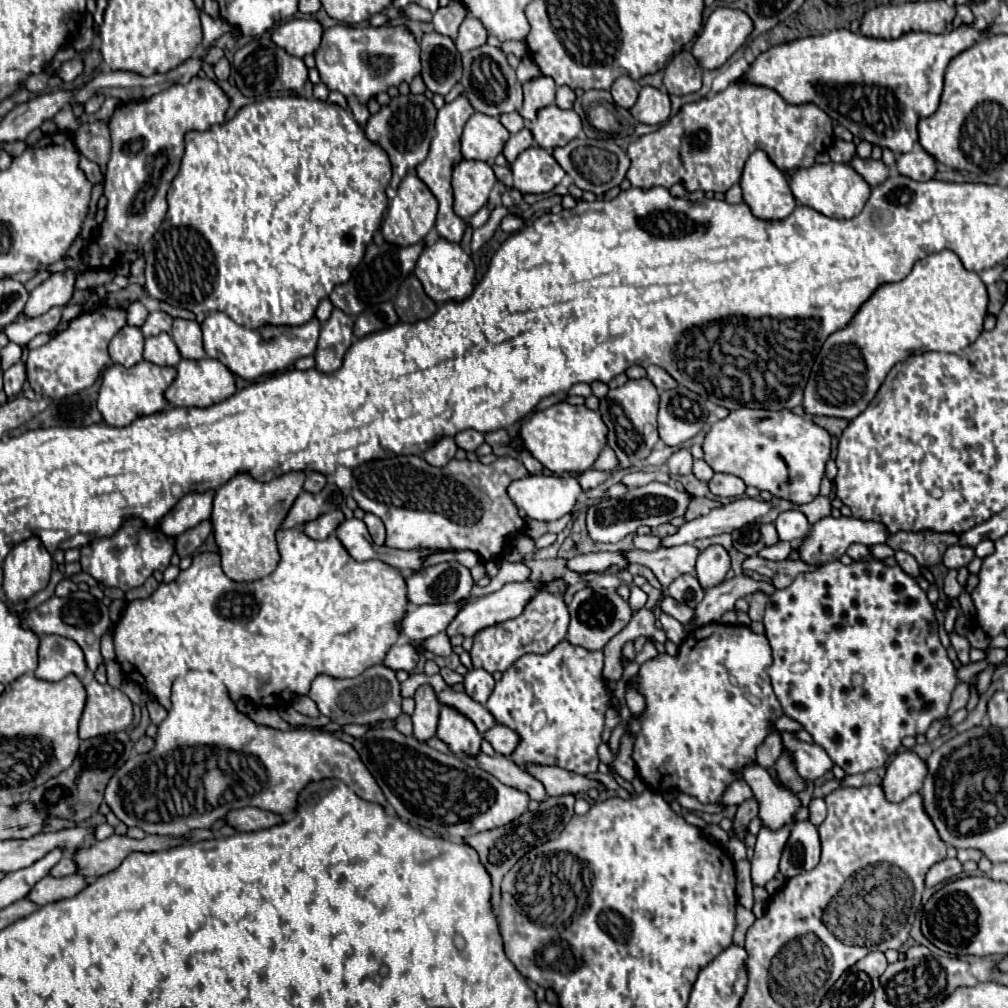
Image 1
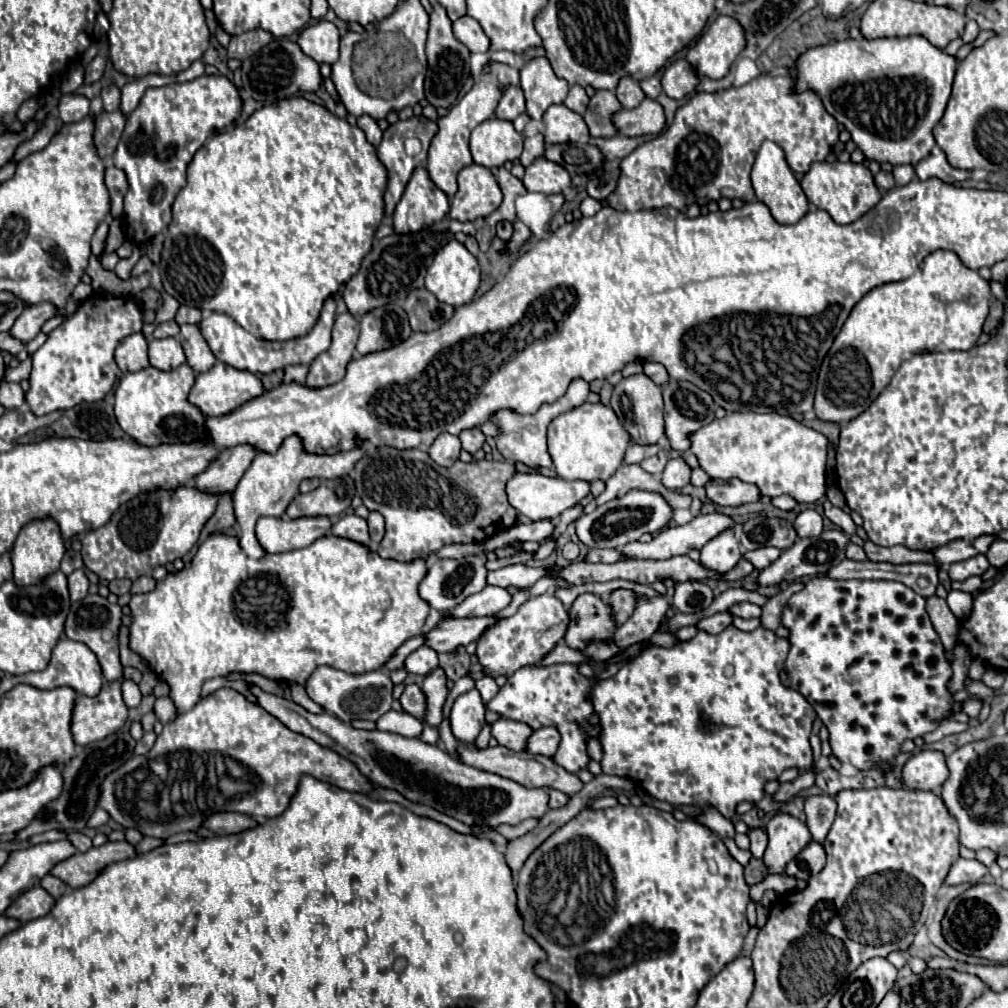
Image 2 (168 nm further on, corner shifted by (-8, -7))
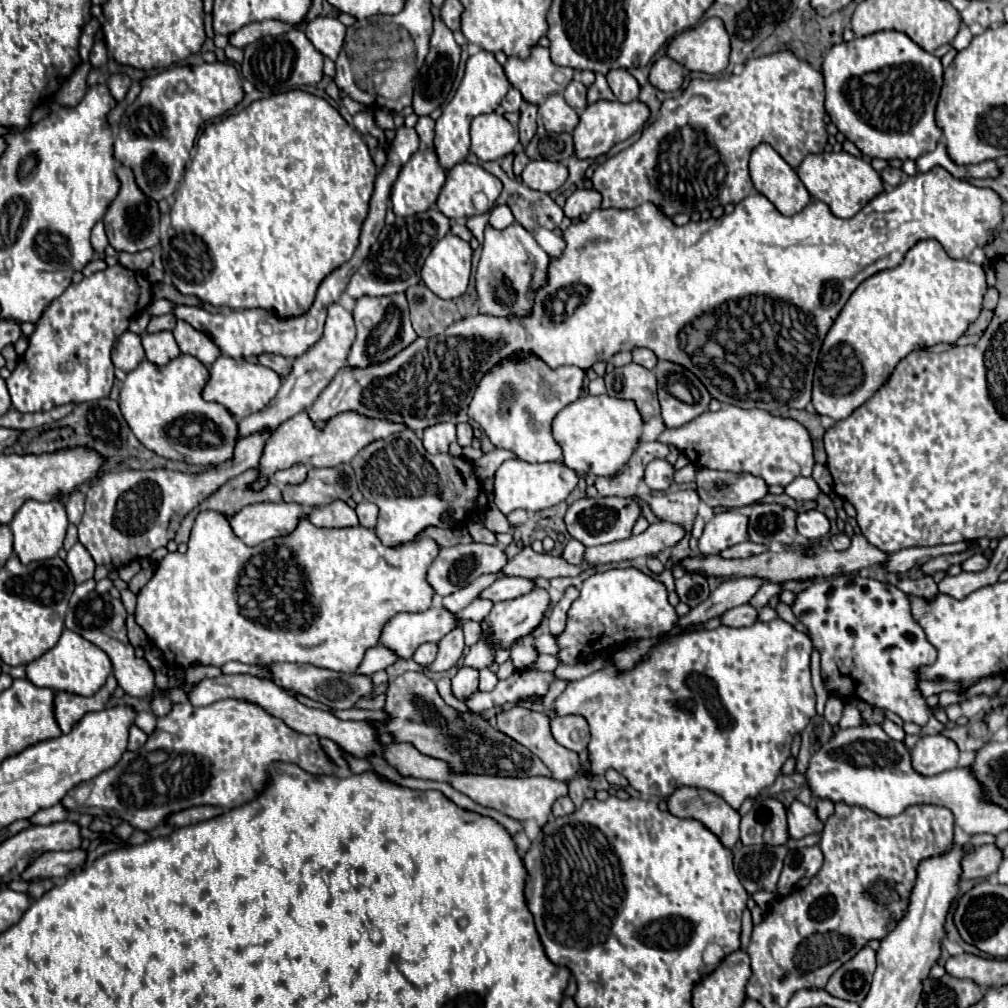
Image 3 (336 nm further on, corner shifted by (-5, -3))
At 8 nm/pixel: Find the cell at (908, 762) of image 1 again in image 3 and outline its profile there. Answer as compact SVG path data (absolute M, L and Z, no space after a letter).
M924 735L910 751L912 767L920 775L938 775L958 767L958 747L948 737Z

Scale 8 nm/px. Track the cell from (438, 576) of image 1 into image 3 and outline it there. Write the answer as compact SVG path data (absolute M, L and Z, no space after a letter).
M470 543L470 545L454 545L448 549L440 549L438 557L434 559L434 563L428 569L428 585L434 589L434 593L438 593L440 597L452 595L458 589L468 587L474 579L478 579L480 575L486 573L496 573L506 565L508 557L500 547L492 547L492 545L484 545L484 543Z

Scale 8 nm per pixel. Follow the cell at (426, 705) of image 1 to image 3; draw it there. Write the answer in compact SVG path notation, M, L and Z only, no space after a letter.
M462 627L454 629L452 633L448 633L448 637L442 637L438 643L438 655L434 659L432 665L428 665L430 671L448 671L452 669L458 659L462 657L464 651L464 637L462 637Z

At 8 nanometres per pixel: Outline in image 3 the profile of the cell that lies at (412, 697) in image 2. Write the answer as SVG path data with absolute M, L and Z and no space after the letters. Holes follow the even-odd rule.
M404 673L390 681L386 691L386 711L390 721L382 727L374 723L378 731L394 733L394 741L408 741L420 753L430 757L440 757L460 773L478 773L478 775L506 775L506 777L552 777L552 771L520 743L512 741L490 723L470 715L450 709L438 695L436 685L424 673ZM464 749L464 753L462 753Z

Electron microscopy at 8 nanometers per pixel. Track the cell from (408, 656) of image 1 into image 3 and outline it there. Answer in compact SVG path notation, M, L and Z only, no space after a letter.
M424 643L416 649L416 653L412 655L412 659L418 663L418 665L424 665L428 667L434 659L436 659L436 643Z

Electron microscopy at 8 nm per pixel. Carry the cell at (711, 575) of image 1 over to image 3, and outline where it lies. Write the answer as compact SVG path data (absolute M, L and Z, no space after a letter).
M734 509L718 513L712 521L704 525L704 533L698 539L698 549L702 555L718 555L720 551L734 547L748 539L748 517Z

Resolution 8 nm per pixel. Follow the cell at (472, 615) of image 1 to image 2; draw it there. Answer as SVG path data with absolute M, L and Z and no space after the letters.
M443 615L425 635L425 645L435 649L437 653L453 653L459 645L469 645L471 641L477 641L479 635L489 627L497 623L493 617L451 617Z

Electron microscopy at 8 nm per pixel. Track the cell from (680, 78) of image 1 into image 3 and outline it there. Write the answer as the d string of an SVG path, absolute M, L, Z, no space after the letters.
M660 57L650 69L650 83L660 91L678 91L684 83L684 67L670 57Z

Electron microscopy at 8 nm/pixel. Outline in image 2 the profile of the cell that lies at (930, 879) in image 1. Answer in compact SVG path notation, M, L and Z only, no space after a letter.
M959 857L957 863L951 867L945 883L947 885L959 885L959 883L975 885L987 873L989 873L989 869L983 863L979 863L977 859L963 859L963 857Z

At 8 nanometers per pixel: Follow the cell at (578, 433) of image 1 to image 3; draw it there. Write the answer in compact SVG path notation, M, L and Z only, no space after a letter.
M584 395L572 405L566 405L552 421L552 435L562 447L562 463L580 473L598 477L614 475L626 465L642 435L642 419L634 401L620 401L608 395Z

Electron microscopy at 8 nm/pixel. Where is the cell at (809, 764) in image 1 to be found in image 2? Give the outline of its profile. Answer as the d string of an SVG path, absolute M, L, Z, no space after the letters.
M727 627L723 633L711 635L707 631L699 631L691 641L679 641L677 645L665 649L665 647L651 647L643 651L641 655L633 657L629 663L623 663L623 667L609 679L599 681L591 689L591 701L593 709L599 717L601 731L597 735L601 747L603 747L603 759L599 761L603 773L607 775L617 775L617 777L627 777L635 783L639 783L649 795L653 795L659 801L667 801L671 805L713 805L723 817L731 819L735 817L735 809L739 803L749 801L757 803L761 797L765 797L765 783L769 779L777 779L785 769L797 767L799 771L809 769L813 763L813 753L809 745L809 735L811 727L815 721L815 711L811 709L809 701L795 689L787 689L787 685L781 683L781 671L783 671L783 661L789 653L791 643L785 637L777 637L773 631L765 627L757 627L751 633L739 631L735 627Z

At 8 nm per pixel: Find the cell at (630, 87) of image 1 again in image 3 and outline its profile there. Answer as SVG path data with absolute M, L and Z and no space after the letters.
M616 69L616 71L608 73L606 79L608 79L608 85L610 85L612 93L616 95L616 99L620 103L630 103L630 101L638 99L640 85L626 69Z

